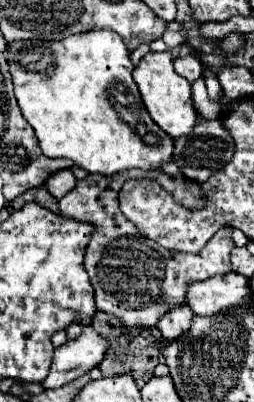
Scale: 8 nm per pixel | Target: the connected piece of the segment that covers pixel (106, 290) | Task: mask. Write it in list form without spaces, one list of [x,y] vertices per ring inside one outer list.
[[[120,172],[116,176],[98,176],[88,174],[84,180],[78,180],[72,192],[60,198],[60,214],[66,218],[76,218],[82,222],[90,222],[96,226],[92,240],[86,248],[84,268],[90,274],[90,284],[94,288],[96,310],[116,316],[120,324],[128,332],[140,332],[142,328],[152,328],[158,324],[164,312],[170,312],[176,306],[186,306],[188,286],[196,280],[208,280],[216,274],[232,272],[230,252],[234,248],[234,240],[230,236],[230,228],[220,228],[212,236],[212,240],[200,250],[200,254],[184,254],[170,252],[160,248],[156,242],[144,238],[138,228],[124,218],[118,208],[118,192],[126,180],[148,178],[162,184],[162,188],[170,194],[202,194],[200,184],[184,178],[184,176],[168,176],[164,172]]]

